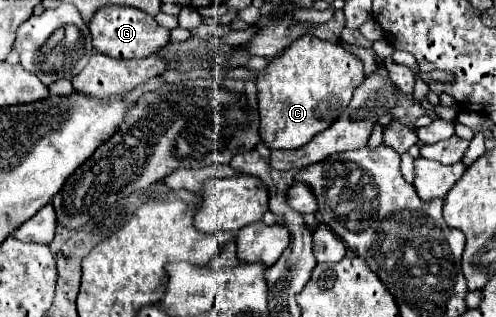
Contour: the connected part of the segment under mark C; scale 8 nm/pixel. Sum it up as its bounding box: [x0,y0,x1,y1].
[255,36,365,150]

